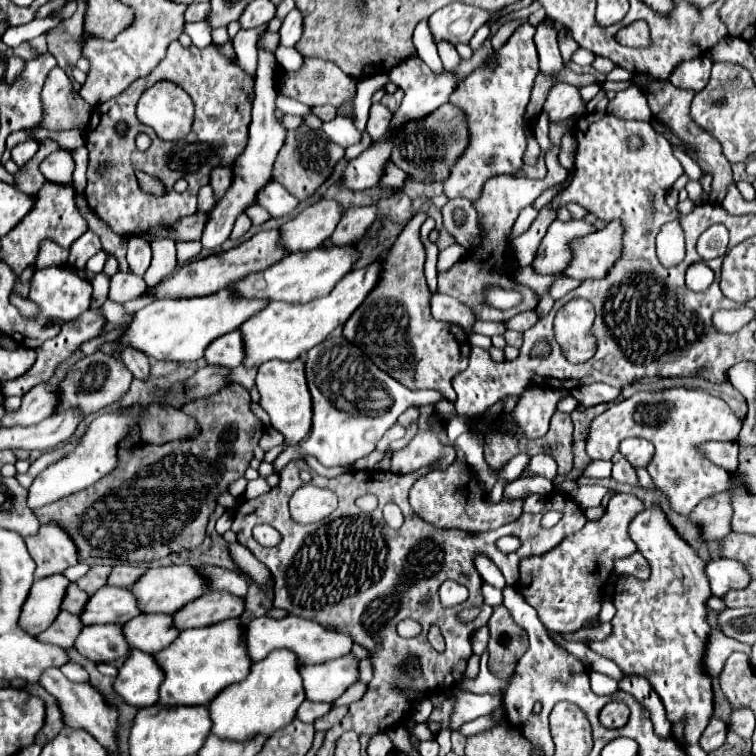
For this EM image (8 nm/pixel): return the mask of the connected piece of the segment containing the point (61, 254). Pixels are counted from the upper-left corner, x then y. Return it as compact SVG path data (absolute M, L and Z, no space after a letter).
M42 241L40 253L36 257L36 269L44 269L50 265L64 265L68 261L68 251L56 245L54 241Z

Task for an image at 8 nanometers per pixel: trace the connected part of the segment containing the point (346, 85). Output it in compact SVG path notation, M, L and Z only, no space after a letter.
M304 57L304 65L298 71L278 71L276 75L276 91L282 95L294 95L296 101L304 105L342 105L356 93L356 81L350 79L338 65L318 59Z

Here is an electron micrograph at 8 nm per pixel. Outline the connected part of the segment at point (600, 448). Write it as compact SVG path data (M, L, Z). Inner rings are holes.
M684 387L638 391L632 397L614 403L606 413L592 421L586 439L586 453L590 459L612 459L620 441L628 437L648 439L656 449L648 465L652 481L668 495L674 511L688 515L702 499L730 489L730 473L704 459L696 447L706 441L736 441L740 429L742 421L732 409L710 393L688 391Z

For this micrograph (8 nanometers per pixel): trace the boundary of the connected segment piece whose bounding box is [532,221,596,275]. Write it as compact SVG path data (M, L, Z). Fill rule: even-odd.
M554 221L542 239L540 245L540 255L536 255L532 267L536 273L542 275L552 275L552 273L562 273L564 265L568 265L572 257L572 241L586 237L588 233L596 233L596 227L588 221Z

